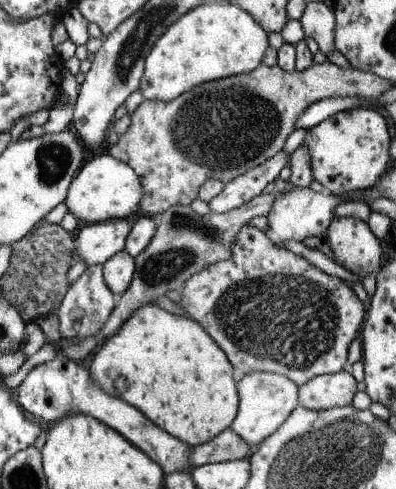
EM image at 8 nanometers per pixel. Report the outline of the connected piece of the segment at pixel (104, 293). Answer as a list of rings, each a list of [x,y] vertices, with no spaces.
[[[102,265],[86,266],[85,270],[68,286],[62,302],[56,308],[58,331],[64,337],[95,337],[111,314],[116,296],[107,288],[102,277]]]

